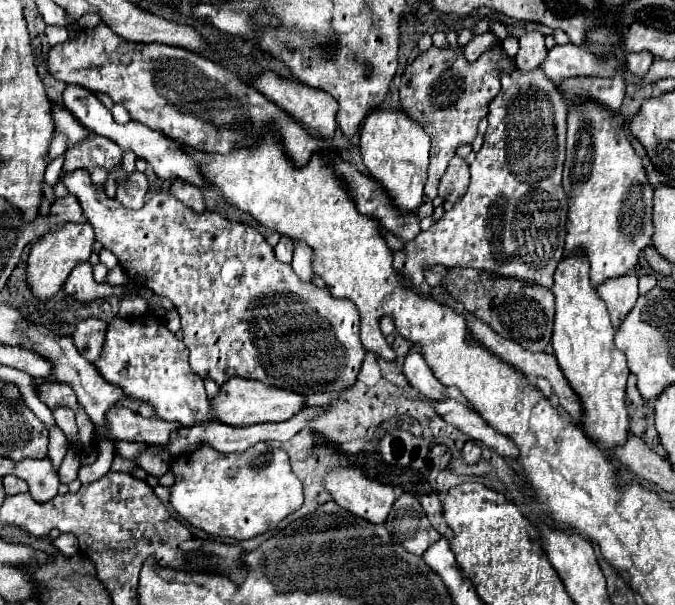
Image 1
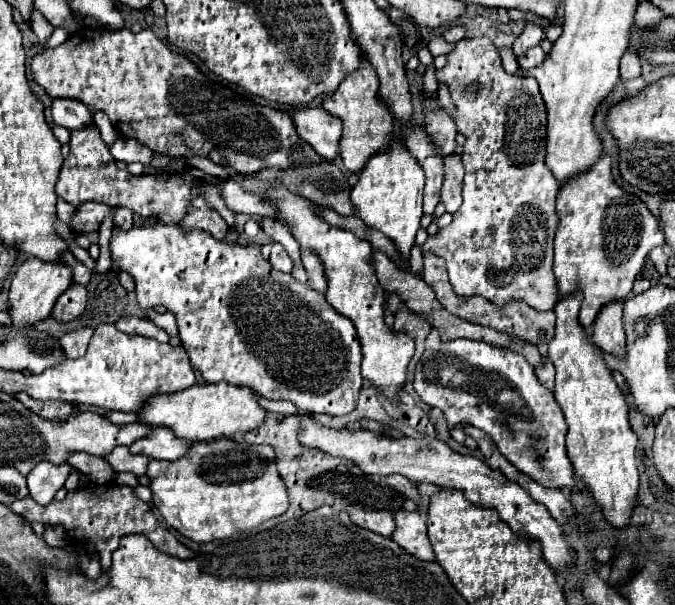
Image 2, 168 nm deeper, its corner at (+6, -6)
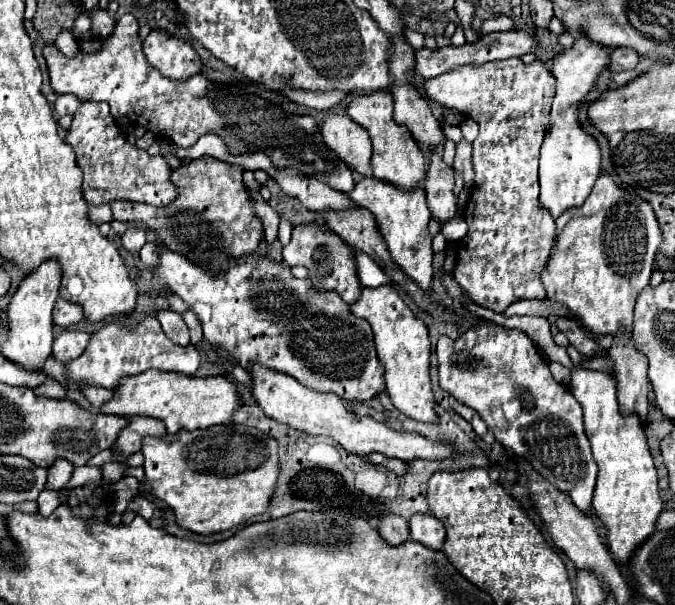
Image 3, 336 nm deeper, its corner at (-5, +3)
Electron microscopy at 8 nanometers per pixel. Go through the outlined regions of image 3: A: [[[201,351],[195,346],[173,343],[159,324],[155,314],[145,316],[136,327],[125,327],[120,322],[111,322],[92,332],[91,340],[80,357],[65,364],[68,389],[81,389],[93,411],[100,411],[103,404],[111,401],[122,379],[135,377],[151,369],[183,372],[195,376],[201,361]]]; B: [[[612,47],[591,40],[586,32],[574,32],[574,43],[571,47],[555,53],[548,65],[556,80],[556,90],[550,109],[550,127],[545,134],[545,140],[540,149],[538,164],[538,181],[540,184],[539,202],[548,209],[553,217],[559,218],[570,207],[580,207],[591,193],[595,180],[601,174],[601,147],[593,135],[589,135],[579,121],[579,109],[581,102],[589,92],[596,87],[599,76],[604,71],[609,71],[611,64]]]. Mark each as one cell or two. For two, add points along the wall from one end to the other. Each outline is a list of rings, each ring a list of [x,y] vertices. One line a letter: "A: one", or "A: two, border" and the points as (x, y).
A: two, border (80, 388), (83, 385), (96, 385), (113, 391)
B: one

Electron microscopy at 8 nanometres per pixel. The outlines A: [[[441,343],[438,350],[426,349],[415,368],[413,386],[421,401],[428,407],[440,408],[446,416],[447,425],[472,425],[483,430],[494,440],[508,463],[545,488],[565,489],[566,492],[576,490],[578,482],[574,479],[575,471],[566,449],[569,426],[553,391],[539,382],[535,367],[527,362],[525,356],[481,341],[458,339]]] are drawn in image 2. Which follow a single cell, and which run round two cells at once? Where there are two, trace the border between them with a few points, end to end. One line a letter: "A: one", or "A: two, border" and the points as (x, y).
A: one

